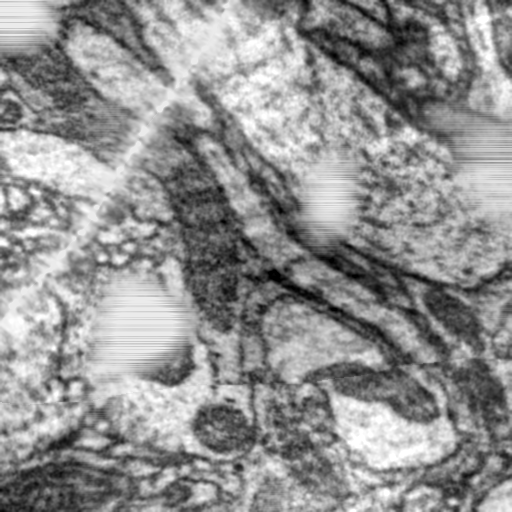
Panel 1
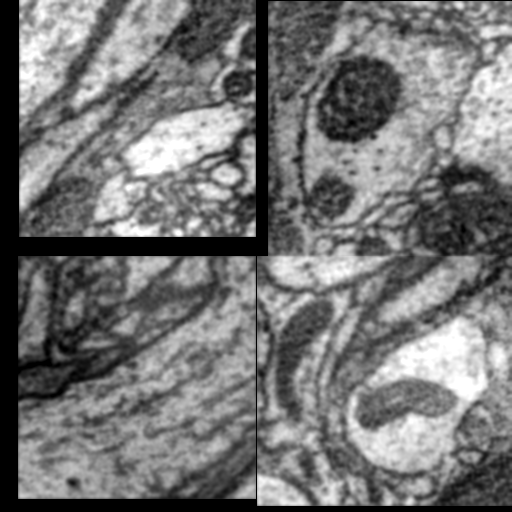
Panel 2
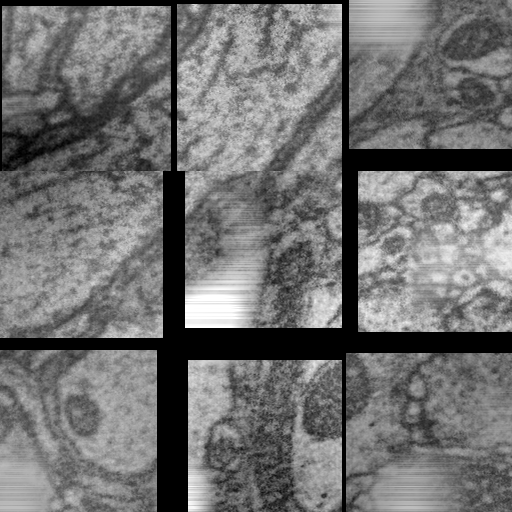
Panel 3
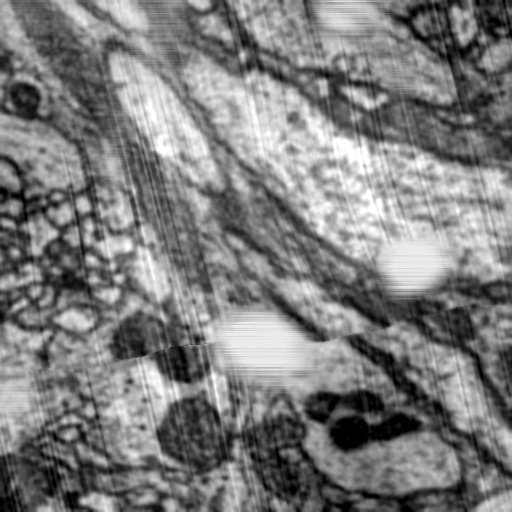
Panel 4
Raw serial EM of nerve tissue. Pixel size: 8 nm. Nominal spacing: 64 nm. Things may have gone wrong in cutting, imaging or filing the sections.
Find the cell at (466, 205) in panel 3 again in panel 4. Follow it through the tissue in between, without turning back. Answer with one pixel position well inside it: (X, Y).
(62, 214)

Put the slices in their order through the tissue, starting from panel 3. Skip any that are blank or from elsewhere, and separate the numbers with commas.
3, 2, 1, 4

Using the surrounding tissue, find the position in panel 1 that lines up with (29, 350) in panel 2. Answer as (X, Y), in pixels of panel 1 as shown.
(489, 94)

